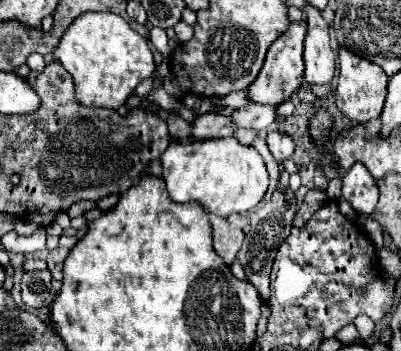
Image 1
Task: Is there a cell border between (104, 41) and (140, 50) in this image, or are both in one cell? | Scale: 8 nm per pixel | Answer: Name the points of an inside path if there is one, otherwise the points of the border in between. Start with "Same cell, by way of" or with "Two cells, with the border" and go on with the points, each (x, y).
Same cell, by way of (132, 59)

